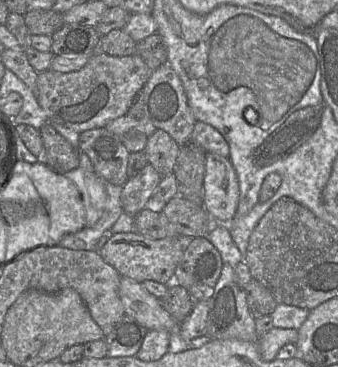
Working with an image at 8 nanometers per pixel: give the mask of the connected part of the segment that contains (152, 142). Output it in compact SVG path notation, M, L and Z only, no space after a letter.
M164 130L156 131L148 137L144 152L150 163L161 176L173 172L180 146Z

